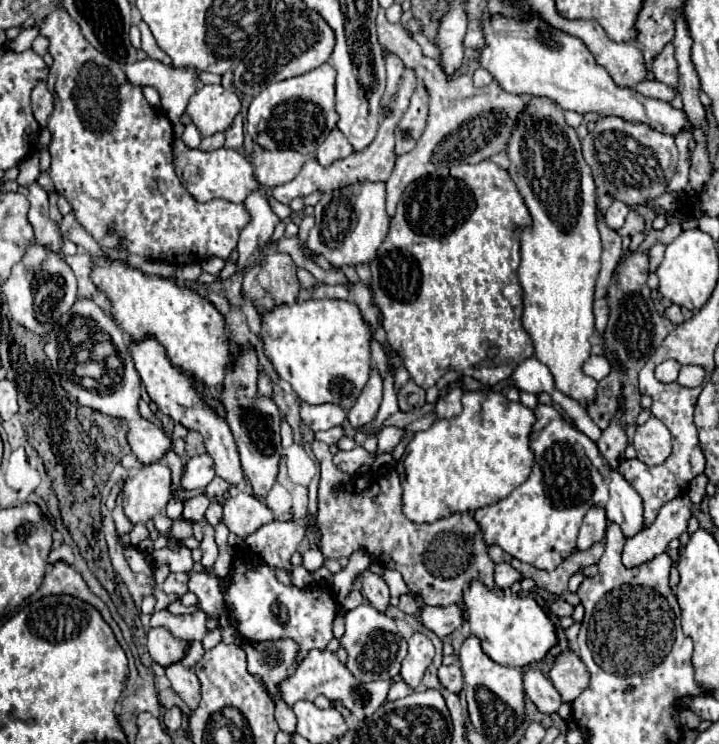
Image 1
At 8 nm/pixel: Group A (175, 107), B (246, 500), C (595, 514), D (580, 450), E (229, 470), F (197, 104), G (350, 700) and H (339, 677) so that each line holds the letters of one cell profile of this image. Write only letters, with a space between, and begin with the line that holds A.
A
B
C
D
E
F
G H

